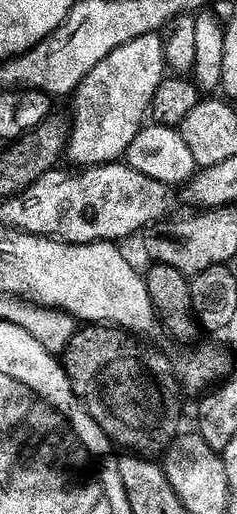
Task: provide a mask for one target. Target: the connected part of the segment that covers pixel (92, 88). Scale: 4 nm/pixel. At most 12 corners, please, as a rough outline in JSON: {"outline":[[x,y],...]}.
{"outline":[[165,41],[116,48],[73,92],[67,157],[120,162],[167,75]]}

